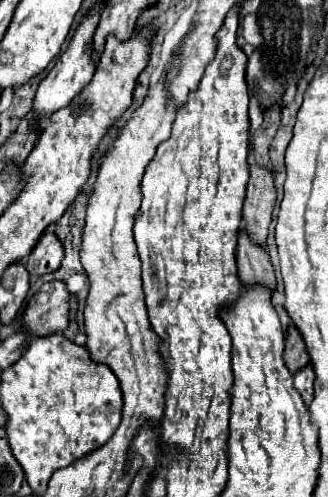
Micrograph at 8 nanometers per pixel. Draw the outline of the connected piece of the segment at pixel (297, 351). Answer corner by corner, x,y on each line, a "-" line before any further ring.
289,325
289,335
285,339
285,363
289,367
291,373
299,371
303,365
309,363
307,357
307,345
303,345
303,337
299,337
299,331
295,329
295,325

